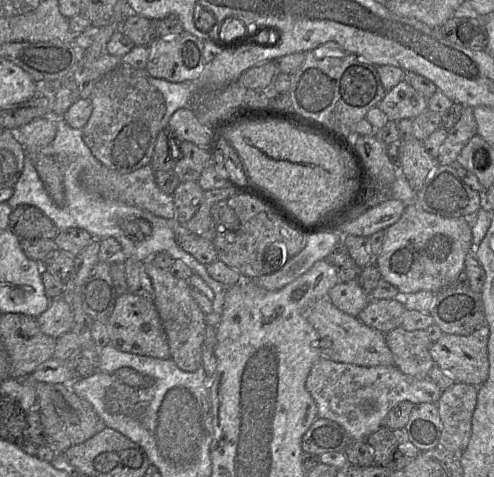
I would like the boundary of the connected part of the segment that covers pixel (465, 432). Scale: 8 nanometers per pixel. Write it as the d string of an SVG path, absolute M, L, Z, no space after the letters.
M455 382L443 390L437 402L442 424L439 447L462 453L472 433L472 416L477 405L478 387Z

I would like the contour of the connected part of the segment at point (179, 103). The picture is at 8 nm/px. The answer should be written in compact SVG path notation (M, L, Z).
M149 77L149 82L163 95L166 105L165 115L160 122L160 131L167 128L173 113L181 108L188 107L193 92L193 83L173 83L159 78Z

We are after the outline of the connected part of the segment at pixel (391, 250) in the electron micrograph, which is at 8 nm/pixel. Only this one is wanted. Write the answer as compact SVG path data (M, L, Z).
M413 201L407 204L400 219L385 229L385 240L381 253L374 262L382 279L397 287L401 295L427 290L438 292L453 283L465 268L465 259L472 246L472 227L465 217L446 218L423 210Z

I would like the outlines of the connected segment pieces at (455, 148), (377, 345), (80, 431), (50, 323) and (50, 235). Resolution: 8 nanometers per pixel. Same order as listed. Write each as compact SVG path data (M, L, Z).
M464 107L459 121L447 130L447 137L442 144L437 161L441 165L452 165L458 158L463 147L477 134L477 124L473 117L473 109Z
M329 296L316 301L308 308L308 321L319 334L322 357L364 367L394 365L392 352L385 340L386 333L366 325L358 317L343 312L332 303Z
M39 382L35 386L35 390L35 409L41 418L46 445L57 453L63 453L68 448L83 443L105 428L105 424L91 405L78 397L68 384Z
M62 297L51 300L48 309L36 319L42 332L56 339L74 325L73 311Z
M28 204L19 205L13 210L9 229L20 239L54 240L60 232L44 212Z

